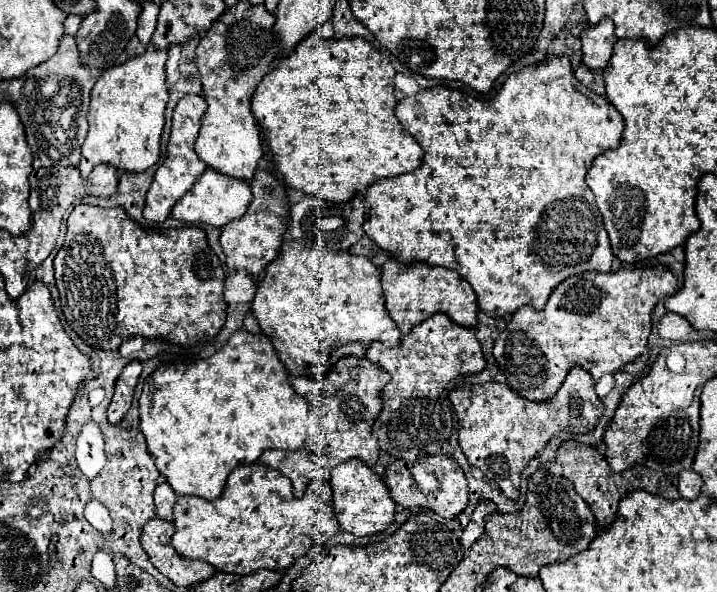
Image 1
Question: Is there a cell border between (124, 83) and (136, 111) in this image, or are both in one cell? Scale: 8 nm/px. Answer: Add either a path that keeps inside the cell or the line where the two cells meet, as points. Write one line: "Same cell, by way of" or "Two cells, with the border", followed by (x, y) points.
Same cell, by way of (131, 96)

